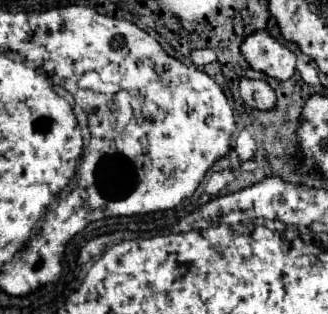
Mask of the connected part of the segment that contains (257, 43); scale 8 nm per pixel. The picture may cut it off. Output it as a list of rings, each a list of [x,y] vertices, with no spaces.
[[[267,30],[249,34],[241,44],[241,52],[253,70],[265,72],[277,80],[287,80],[295,72],[295,54]]]

